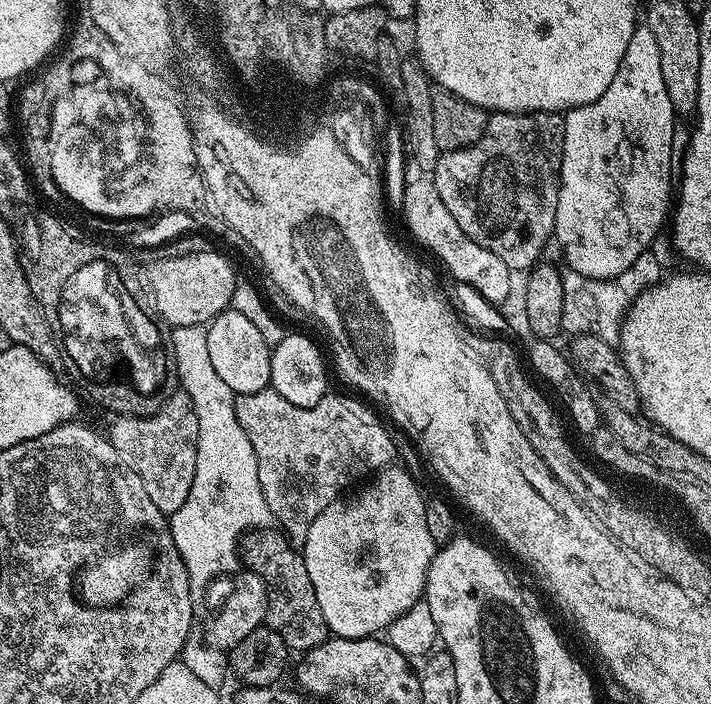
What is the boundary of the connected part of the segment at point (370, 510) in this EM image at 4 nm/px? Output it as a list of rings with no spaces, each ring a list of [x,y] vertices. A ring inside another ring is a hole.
[[[396,467],[380,469],[363,485],[365,488],[361,492],[353,491],[326,506],[326,510],[314,518],[310,534],[306,534],[306,542],[302,545],[306,574],[310,574],[310,582],[314,582],[314,594],[318,594],[318,606],[332,636],[347,640],[375,637],[387,630],[394,618],[406,614],[406,610],[424,595],[426,574],[438,545],[430,538],[426,526],[425,494],[420,493],[415,478],[406,469]]]

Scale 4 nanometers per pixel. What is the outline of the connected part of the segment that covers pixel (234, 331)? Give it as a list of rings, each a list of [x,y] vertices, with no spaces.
[[[226,311],[218,314],[206,328],[206,347],[210,354],[210,370],[230,386],[236,396],[260,392],[271,385],[270,358],[272,348],[262,333],[246,318],[246,314]]]

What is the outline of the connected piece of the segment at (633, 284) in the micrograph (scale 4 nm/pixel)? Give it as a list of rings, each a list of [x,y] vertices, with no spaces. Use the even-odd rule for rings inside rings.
[[[649,250],[639,255],[630,270],[614,279],[586,278],[577,271],[567,269],[563,274],[562,330],[572,336],[599,336],[607,344],[615,345],[620,339],[621,326],[633,302],[648,288],[663,279],[659,258]]]

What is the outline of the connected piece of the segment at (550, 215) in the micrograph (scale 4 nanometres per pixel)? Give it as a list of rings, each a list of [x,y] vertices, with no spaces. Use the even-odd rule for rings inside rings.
[[[494,112],[489,115],[485,133],[468,148],[456,149],[453,152],[444,152],[436,164],[436,169],[430,173],[432,185],[438,190],[438,196],[442,202],[446,202],[446,210],[454,214],[454,222],[462,226],[462,230],[478,246],[486,246],[502,262],[506,262],[508,268],[531,269],[541,259],[540,251],[547,246],[548,240],[553,239],[556,230],[556,211],[558,210],[558,194],[560,193],[560,163],[562,162],[562,150],[564,149],[564,118],[559,112]]]

